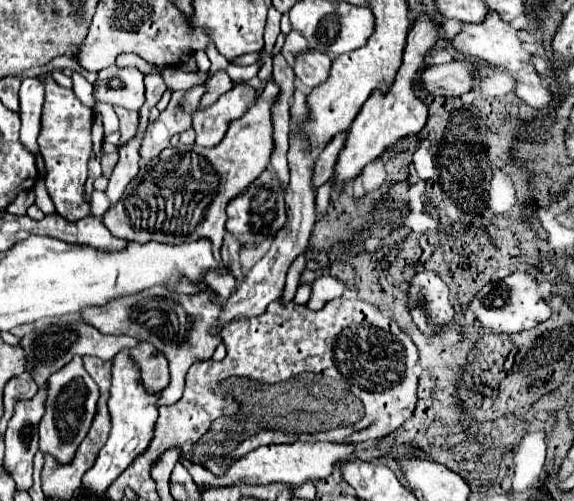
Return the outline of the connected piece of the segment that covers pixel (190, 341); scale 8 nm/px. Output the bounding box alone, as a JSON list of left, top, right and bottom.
[80,286,222,406]

